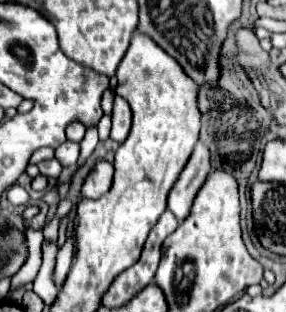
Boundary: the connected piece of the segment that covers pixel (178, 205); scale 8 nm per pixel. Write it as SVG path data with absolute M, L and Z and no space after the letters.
M198 144L194 148L188 164L180 172L176 184L172 186L172 190L168 194L168 208L172 210L172 214L176 216L178 222L182 222L184 216L188 216L188 212L192 210L192 200L194 200L196 192L200 190L200 184L204 184L204 180L208 178L208 172L210 172L210 168L206 168L208 162L210 162L208 148Z

